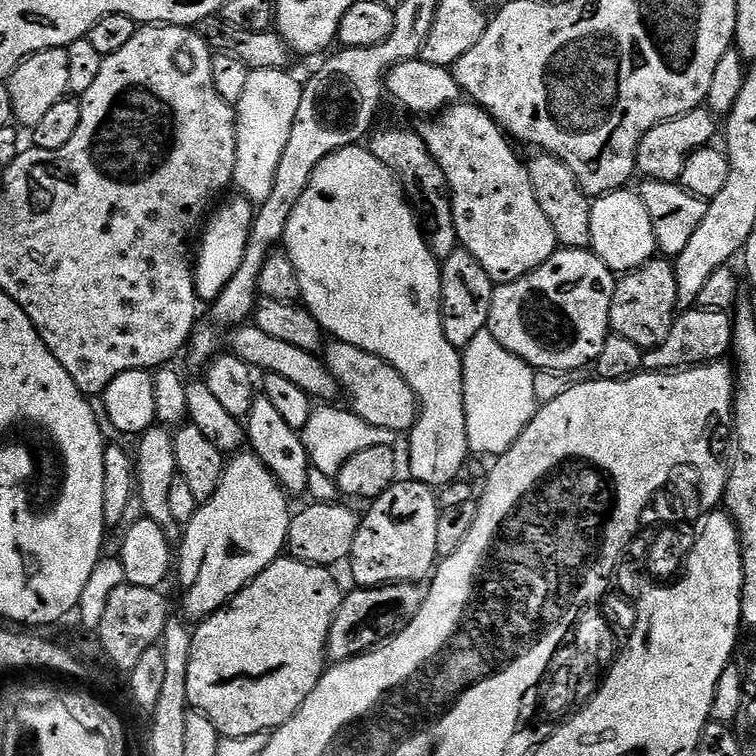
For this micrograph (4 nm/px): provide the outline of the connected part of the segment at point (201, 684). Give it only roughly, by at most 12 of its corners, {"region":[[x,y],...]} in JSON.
{"region":[[281,555],[195,625],[188,703],[271,734],[326,671],[339,582]]}

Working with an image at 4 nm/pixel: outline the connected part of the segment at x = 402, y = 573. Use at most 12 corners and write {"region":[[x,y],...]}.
{"region":[[397,479],[367,505],[350,557],[361,588],[438,563],[437,493]]}

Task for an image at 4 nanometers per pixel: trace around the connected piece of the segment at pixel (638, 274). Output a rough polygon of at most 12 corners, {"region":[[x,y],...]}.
{"region":[[673,261],[621,275],[609,329],[642,349],[666,342],[678,315]]}

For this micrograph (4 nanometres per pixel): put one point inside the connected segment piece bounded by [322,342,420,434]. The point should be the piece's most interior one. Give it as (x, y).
(379, 395)

